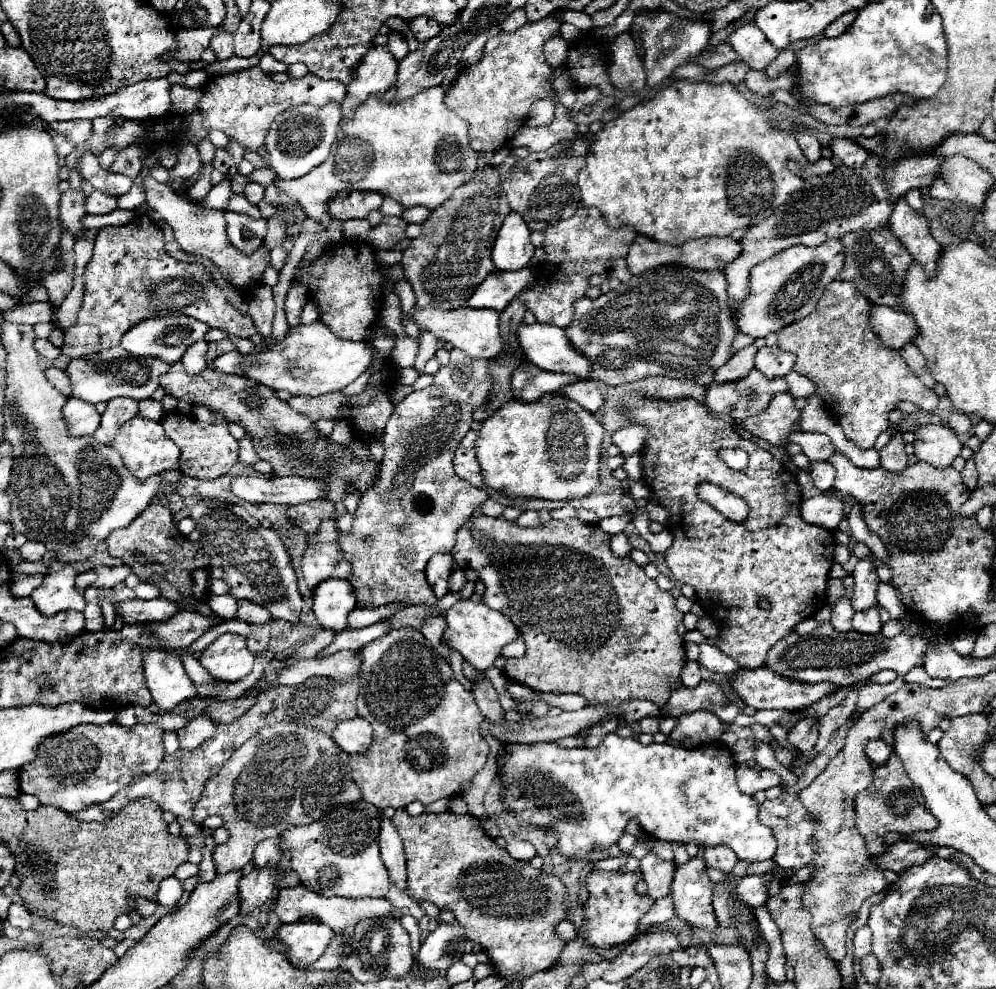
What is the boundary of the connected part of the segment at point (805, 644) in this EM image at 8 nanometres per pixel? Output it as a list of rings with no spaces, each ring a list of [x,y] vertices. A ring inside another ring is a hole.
[[[827,605],[817,611],[815,619],[821,621],[819,629],[815,629],[809,635],[789,633],[769,649],[765,665],[771,667],[775,673],[795,681],[803,681],[803,683],[831,681],[841,687],[869,679],[873,673],[879,673],[883,669],[891,669],[899,675],[905,675],[913,667],[923,665],[923,647],[927,647],[927,639],[923,635],[901,633],[889,639],[883,633],[875,633],[875,635],[863,635],[857,631],[841,633],[831,627]]]

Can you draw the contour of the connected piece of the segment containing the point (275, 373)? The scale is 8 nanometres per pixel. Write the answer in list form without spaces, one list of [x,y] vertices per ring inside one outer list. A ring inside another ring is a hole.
[[[313,321],[309,325],[293,327],[283,343],[259,345],[251,355],[245,357],[245,377],[259,381],[275,391],[285,389],[291,395],[307,395],[317,397],[333,391],[341,391],[349,383],[353,383],[361,373],[365,373],[373,365],[375,347],[371,341],[349,341],[339,339],[335,333]]]

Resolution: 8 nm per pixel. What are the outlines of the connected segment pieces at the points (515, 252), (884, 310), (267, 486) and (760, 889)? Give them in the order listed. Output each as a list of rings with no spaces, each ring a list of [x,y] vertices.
[[[511,211],[503,221],[503,227],[493,245],[493,263],[501,271],[519,271],[533,257],[535,247],[531,245],[531,231],[523,223],[521,215]]]
[[[871,305],[871,329],[879,335],[879,339],[893,349],[901,349],[917,335],[915,321],[905,311],[895,311],[891,307]]]
[[[235,477],[229,491],[249,503],[303,503],[325,495],[323,481],[303,477]]]
[[[749,875],[743,879],[743,883],[739,883],[735,887],[735,897],[739,901],[743,901],[749,907],[761,907],[769,893],[767,893],[767,885],[765,885],[765,875]]]

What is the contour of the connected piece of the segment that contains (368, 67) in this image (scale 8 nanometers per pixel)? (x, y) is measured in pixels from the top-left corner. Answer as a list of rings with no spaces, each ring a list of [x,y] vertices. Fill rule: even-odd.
[[[371,47],[363,55],[361,63],[353,73],[353,81],[347,85],[347,97],[341,103],[343,115],[351,117],[355,107],[363,103],[369,95],[383,95],[395,85],[395,71],[399,61],[391,57],[391,51],[383,47]]]

